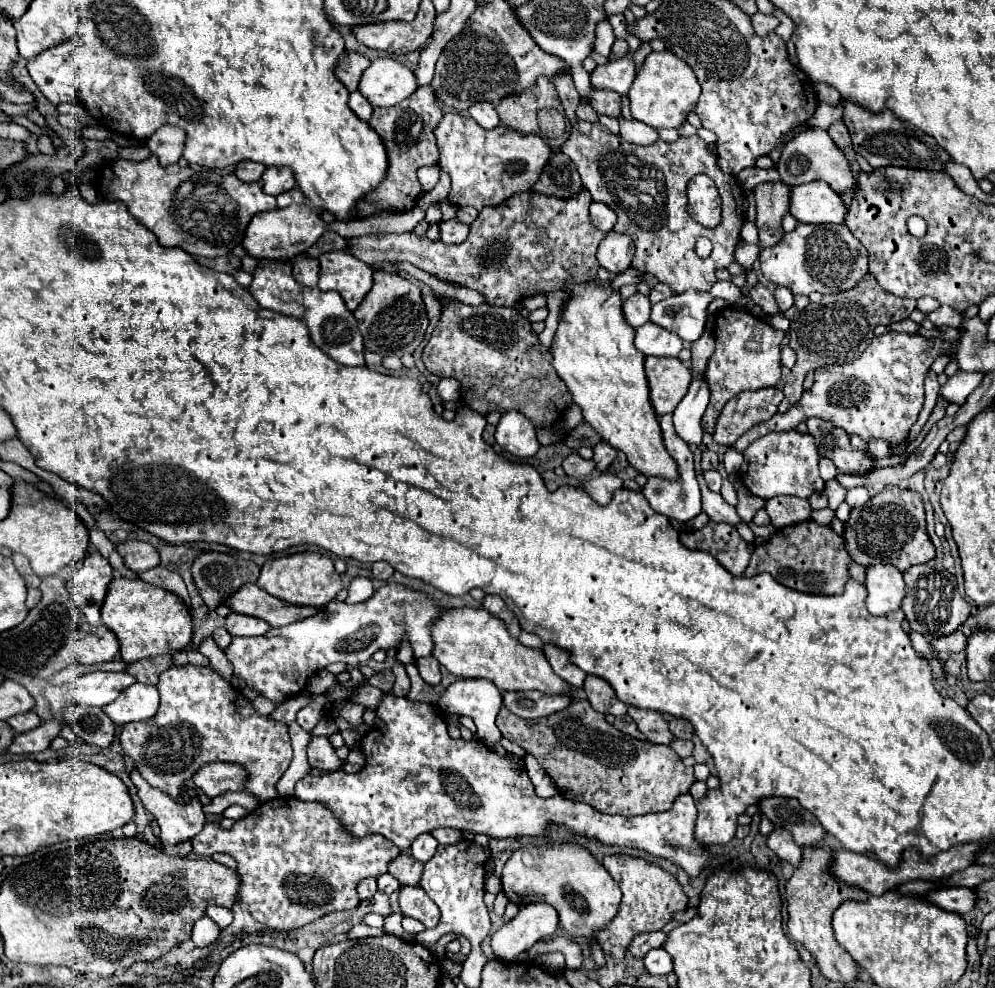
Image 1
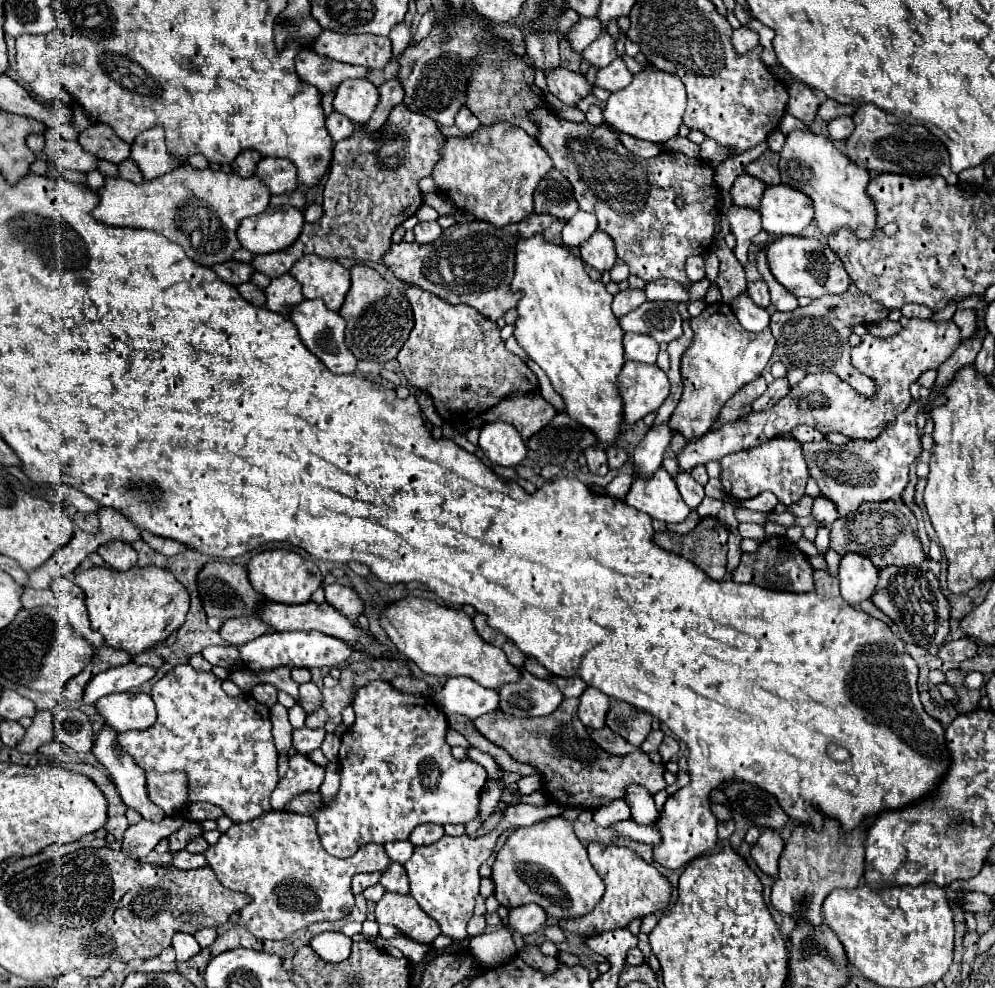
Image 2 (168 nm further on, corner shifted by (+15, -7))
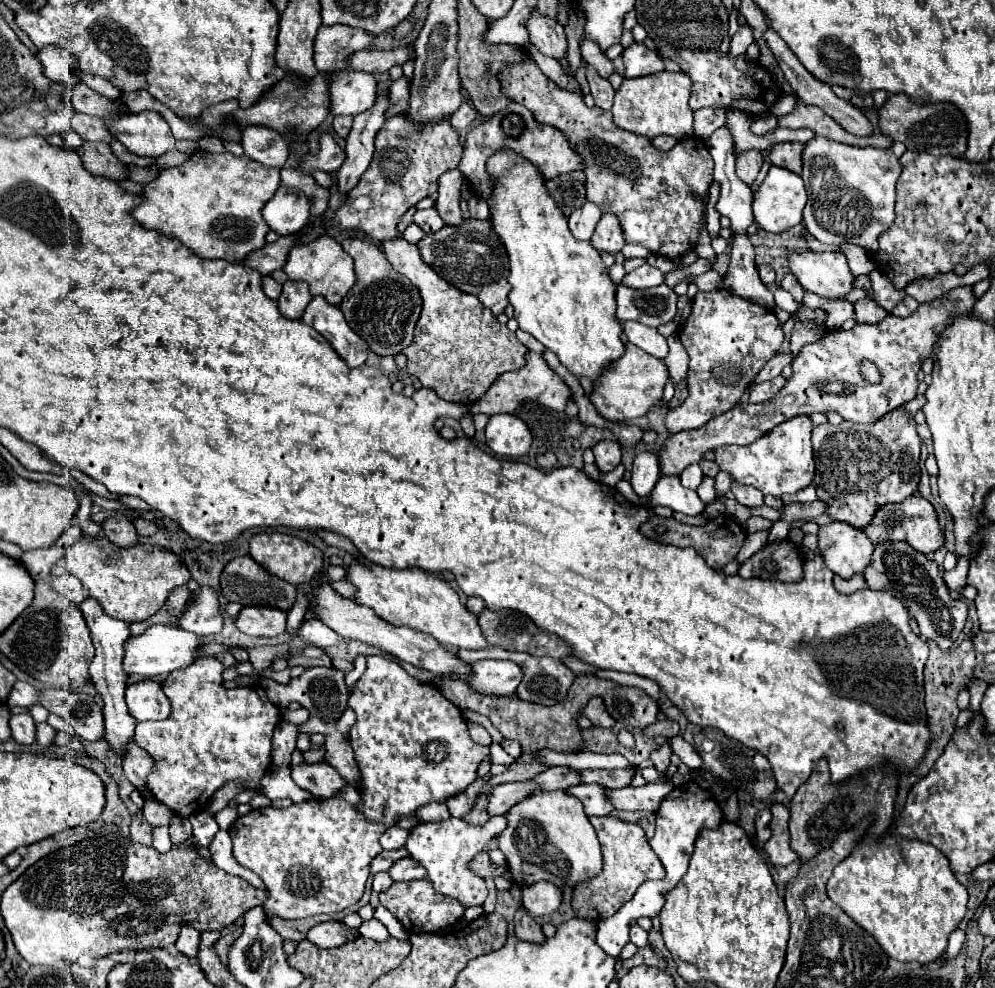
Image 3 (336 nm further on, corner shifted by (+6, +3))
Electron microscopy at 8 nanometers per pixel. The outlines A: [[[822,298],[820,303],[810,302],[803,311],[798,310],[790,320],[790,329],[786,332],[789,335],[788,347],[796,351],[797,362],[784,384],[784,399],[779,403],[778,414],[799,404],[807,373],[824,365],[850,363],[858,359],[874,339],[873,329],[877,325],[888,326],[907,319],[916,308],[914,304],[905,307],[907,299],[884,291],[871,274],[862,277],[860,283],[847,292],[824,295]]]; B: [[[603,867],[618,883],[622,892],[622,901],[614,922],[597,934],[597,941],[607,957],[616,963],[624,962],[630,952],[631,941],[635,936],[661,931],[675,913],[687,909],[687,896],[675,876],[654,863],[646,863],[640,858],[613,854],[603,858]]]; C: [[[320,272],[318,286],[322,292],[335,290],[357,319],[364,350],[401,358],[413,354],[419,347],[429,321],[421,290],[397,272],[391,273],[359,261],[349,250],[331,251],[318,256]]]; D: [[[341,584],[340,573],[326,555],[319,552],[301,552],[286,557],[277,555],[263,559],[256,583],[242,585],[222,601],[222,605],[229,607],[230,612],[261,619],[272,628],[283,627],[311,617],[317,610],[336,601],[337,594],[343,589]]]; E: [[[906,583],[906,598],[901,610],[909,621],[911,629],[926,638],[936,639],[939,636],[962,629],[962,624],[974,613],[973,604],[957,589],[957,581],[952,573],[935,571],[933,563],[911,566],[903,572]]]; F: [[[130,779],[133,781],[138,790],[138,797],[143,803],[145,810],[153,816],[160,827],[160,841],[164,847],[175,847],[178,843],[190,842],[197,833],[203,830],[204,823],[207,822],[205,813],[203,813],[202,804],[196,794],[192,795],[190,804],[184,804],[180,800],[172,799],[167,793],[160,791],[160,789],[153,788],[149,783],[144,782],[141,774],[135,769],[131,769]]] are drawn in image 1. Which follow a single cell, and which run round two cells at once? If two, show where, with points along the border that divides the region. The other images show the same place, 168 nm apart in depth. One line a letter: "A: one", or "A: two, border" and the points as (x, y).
A: one
B: one
C: two, border (375, 268), (372, 274), (372, 286), (353, 312)
D: two, border (255, 583), (285, 602), (295, 605), (315, 606), (318, 609)
E: one
F: one

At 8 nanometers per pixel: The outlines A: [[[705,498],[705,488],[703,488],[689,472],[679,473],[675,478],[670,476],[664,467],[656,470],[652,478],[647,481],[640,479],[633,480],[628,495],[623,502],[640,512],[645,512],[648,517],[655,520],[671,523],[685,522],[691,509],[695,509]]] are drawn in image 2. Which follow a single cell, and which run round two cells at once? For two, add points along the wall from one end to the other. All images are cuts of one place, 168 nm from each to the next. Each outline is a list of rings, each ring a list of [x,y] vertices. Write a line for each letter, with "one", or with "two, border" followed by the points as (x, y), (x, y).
A: two, border (674, 478), (675, 486), (681, 498), (691, 508)

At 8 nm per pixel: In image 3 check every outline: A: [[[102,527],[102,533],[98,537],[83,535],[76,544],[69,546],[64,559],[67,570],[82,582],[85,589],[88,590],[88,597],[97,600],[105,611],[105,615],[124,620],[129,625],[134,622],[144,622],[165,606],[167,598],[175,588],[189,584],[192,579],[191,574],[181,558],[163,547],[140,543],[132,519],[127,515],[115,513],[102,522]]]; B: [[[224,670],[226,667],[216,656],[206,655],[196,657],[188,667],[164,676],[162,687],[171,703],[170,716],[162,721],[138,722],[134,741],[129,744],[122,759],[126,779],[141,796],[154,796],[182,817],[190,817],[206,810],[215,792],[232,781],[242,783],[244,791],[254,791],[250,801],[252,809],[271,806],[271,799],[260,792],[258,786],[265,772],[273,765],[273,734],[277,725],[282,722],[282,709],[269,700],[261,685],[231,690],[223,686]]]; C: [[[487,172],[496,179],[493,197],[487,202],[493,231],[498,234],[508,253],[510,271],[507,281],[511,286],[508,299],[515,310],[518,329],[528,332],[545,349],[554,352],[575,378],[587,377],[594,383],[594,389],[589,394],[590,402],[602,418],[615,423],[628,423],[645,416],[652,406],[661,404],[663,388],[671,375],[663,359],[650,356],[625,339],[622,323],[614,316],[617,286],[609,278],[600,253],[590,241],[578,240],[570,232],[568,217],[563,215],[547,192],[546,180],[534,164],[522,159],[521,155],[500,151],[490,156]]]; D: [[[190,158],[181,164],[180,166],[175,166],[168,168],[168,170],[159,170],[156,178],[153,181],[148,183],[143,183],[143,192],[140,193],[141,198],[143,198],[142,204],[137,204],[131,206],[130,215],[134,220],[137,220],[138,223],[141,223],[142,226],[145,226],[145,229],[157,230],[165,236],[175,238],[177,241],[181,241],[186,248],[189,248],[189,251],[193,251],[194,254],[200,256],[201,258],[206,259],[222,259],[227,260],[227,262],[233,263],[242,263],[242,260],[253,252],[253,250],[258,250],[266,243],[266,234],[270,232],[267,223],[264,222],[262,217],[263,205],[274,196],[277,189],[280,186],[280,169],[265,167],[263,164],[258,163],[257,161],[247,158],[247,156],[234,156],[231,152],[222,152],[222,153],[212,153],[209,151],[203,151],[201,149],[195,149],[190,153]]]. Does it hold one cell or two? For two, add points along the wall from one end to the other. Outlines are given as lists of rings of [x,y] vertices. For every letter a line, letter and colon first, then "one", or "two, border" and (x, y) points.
A: two, border (100, 534), (116, 545), (123, 547), (138, 542)
B: two, border (133, 741), (142, 747), (153, 759), (153, 768), (145, 779), (149, 793)
C: two, border (624, 338), (624, 352), (606, 367), (599, 380), (594, 383)
D: one

